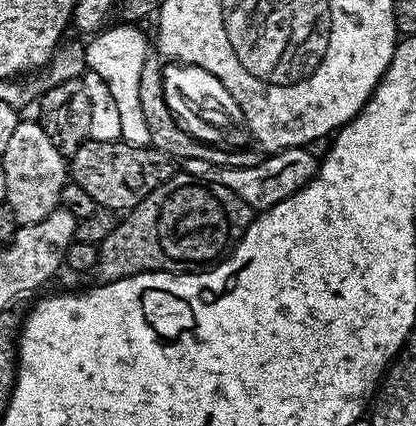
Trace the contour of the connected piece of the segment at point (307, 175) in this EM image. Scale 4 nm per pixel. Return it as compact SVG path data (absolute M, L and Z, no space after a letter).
M305 147L295 149L279 149L262 156L255 167L223 167L215 163L203 163L203 159L184 159L183 169L198 177L200 181L214 181L239 195L243 203L247 203L254 211L264 211L275 203L295 195L317 173L318 158L309 154L310 150Z

